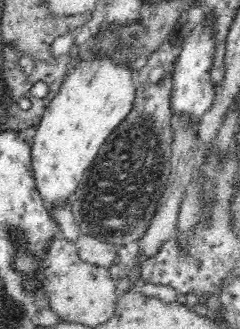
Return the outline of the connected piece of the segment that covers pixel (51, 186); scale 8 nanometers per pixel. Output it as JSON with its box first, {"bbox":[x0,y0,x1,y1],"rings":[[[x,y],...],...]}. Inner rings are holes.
{"bbox":[30,52,134,212],"rings":[[[81,52],[79,64],[75,67],[60,86],[57,96],[47,105],[40,122],[35,127],[33,144],[30,146],[30,172],[33,174],[34,188],[41,197],[41,202],[49,212],[59,212],[69,204],[70,198],[77,190],[79,183],[84,180],[88,166],[92,164],[97,152],[104,145],[107,136],[113,128],[125,118],[133,104],[134,73],[127,67],[115,65],[109,59],[93,59]]]}

